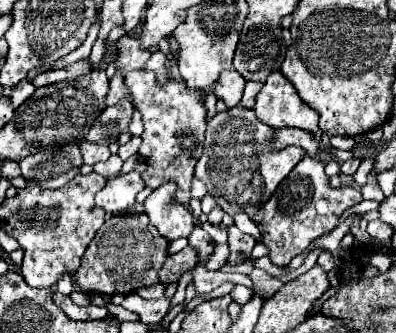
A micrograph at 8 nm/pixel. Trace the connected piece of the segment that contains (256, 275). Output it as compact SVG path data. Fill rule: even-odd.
M254 268L250 272L250 278L252 278L254 293L259 295L264 301L270 300L284 286L282 280L272 278L268 272L258 270L258 268Z

